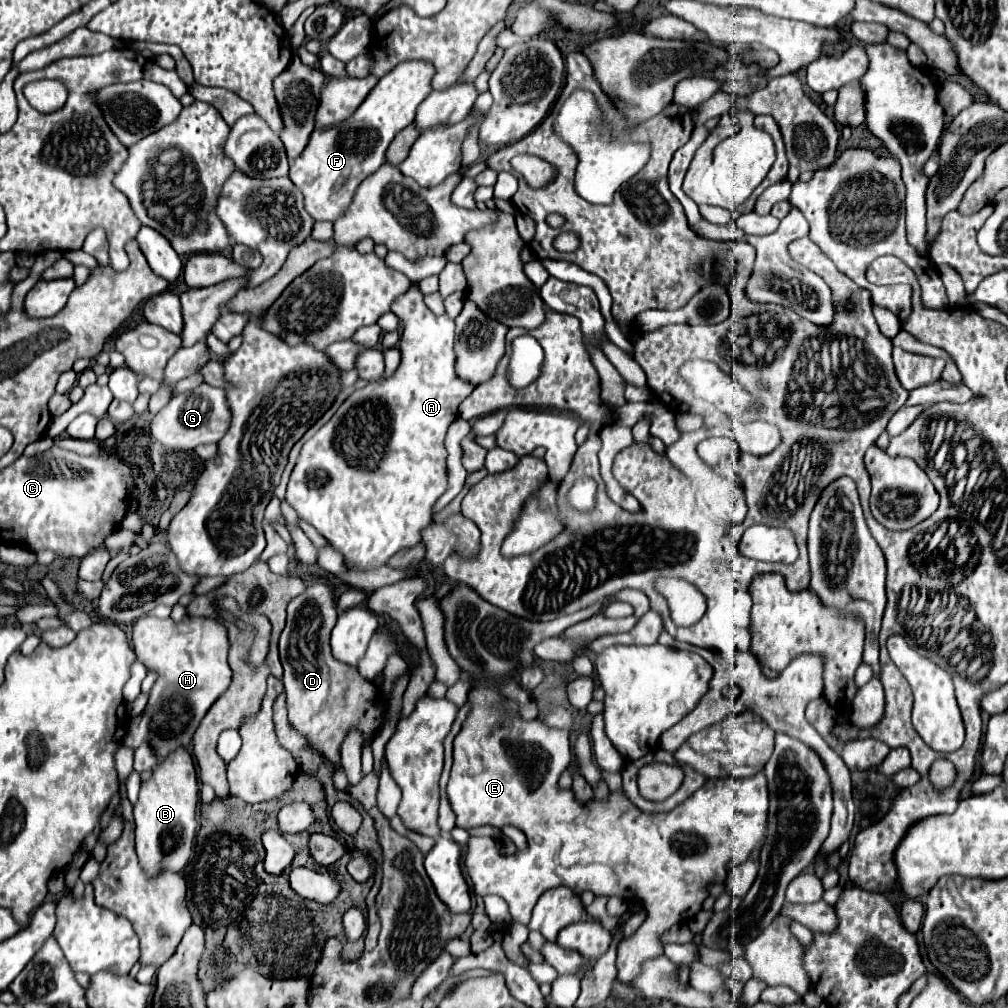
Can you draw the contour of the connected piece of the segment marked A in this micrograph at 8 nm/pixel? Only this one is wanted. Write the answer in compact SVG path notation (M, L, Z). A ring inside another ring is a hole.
M411 282L411 290L407 290L407 294L395 298L391 311L403 326L399 340L399 368L393 376L369 382L365 388L355 390L333 414L333 418L303 444L285 498L297 510L297 514L307 524L315 526L319 534L323 534L327 542L339 550L357 570L373 570L385 564L397 550L421 542L419 532L431 524L431 510L443 494L421 488L423 484L431 484L431 488L433 482L437 484L437 478L441 478L441 470L437 468L443 468L443 472L447 470L447 450L443 444L445 432L457 418L461 400L467 398L473 390L471 384L459 380L455 374L455 322L447 314L435 316L425 306L417 282Z

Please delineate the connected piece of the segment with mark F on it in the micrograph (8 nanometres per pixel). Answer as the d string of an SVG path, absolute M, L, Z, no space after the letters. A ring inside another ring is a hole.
M401 62L379 80L351 118L311 134L307 148L291 164L289 178L303 192L305 210L315 220L335 222L335 218L343 216L359 182L383 166L387 146L395 134L413 122L417 106L431 94L433 76L435 68L429 62Z

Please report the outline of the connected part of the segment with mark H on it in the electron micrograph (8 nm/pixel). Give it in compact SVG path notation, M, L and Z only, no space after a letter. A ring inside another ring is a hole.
M143 616L137 618L137 622L133 624L133 636L131 636L131 644L133 650L139 658L139 662L147 668L153 670L157 674L157 680L151 688L151 700L147 704L147 708L143 710L135 732L125 734L125 744L129 748L137 748L141 744L141 740L149 742L159 758L165 758L169 752L177 750L179 746L189 746L191 738L199 726L199 722L203 720L203 716L207 714L207 710L211 708L211 704L229 688L231 684L231 668L227 662L227 654L229 654L229 638L227 638L227 628L213 620L213 618L195 618L195 616L185 616L181 622L173 622L171 618L155 618L155 616Z

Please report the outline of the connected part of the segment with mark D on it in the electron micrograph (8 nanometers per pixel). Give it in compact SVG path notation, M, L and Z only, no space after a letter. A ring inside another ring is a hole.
M311 582L307 586L307 590L299 598L293 598L287 608L287 626L279 638L279 654L281 654L281 664L285 668L283 686L285 686L285 696L287 696L289 722L299 734L307 736L307 744L319 756L323 756L327 762L331 762L331 766L335 768L335 774L333 774L335 790L347 790L349 780L341 766L341 744L351 728L357 728L363 734L363 746L371 744L375 734L389 720L389 704L385 700L385 694L373 682L367 682L349 664L343 664L333 658L331 646L329 646L329 636L331 636L335 622L337 622L337 608L335 608L331 590L321 582Z

